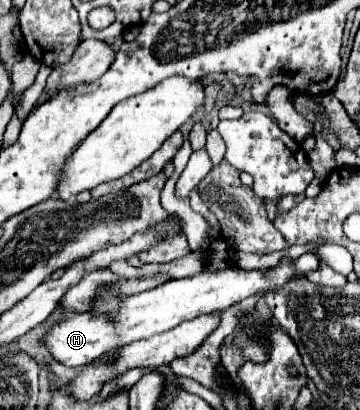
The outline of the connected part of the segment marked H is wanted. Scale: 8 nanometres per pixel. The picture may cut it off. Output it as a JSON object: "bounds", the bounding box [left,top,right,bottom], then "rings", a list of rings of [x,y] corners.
{"bounds":[45,252,319,366],"rings":[[[305,252],[295,260],[283,258],[277,266],[267,270],[243,270],[239,266],[227,266],[223,270],[201,270],[199,274],[167,280],[157,288],[133,294],[121,304],[119,310],[113,310],[109,314],[71,314],[67,320],[59,322],[57,326],[53,326],[53,330],[49,330],[49,334],[45,336],[45,344],[51,350],[53,358],[65,366],[91,364],[95,358],[115,346],[125,346],[133,340],[151,338],[201,314],[223,312],[231,304],[237,304],[255,294],[265,294],[267,290],[279,290],[293,278],[307,276],[313,270],[319,270],[319,258],[311,252]]]}

